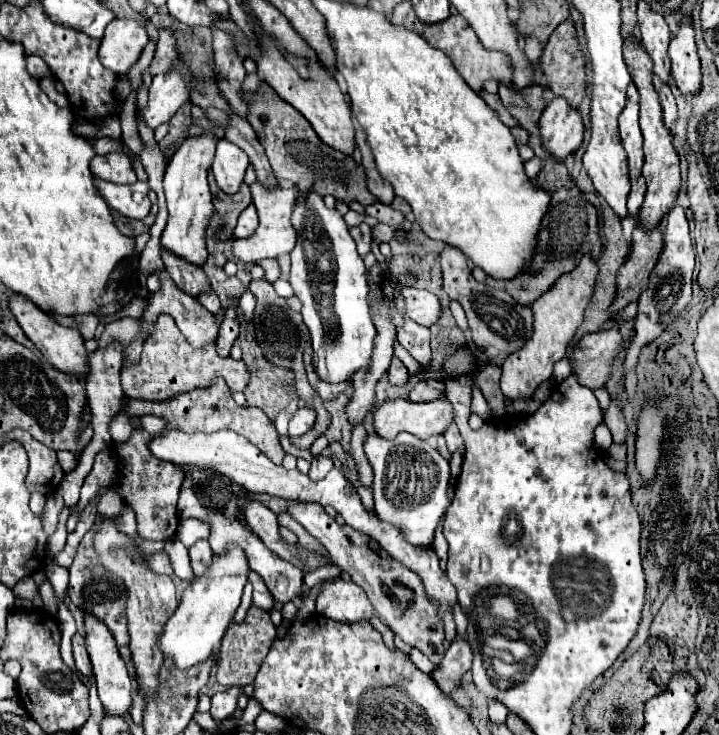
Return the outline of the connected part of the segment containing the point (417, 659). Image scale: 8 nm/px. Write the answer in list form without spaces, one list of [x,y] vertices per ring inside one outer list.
[[[412,648],[412,652],[410,652],[410,660],[412,660],[412,662],[414,662],[422,672],[426,672],[426,674],[434,670],[434,664],[432,664],[432,662],[422,654],[422,652],[418,652],[416,648]]]

